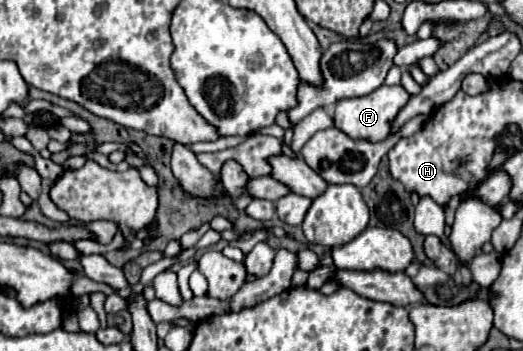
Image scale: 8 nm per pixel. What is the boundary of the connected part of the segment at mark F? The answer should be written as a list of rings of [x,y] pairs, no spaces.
[[[381,85],[377,91],[373,91],[373,95],[337,101],[335,113],[333,113],[333,125],[339,131],[347,133],[351,139],[365,139],[369,143],[377,143],[389,135],[389,123],[393,121],[393,115],[397,115],[397,111],[407,101],[409,101],[409,93],[401,85],[395,85],[395,87]]]

